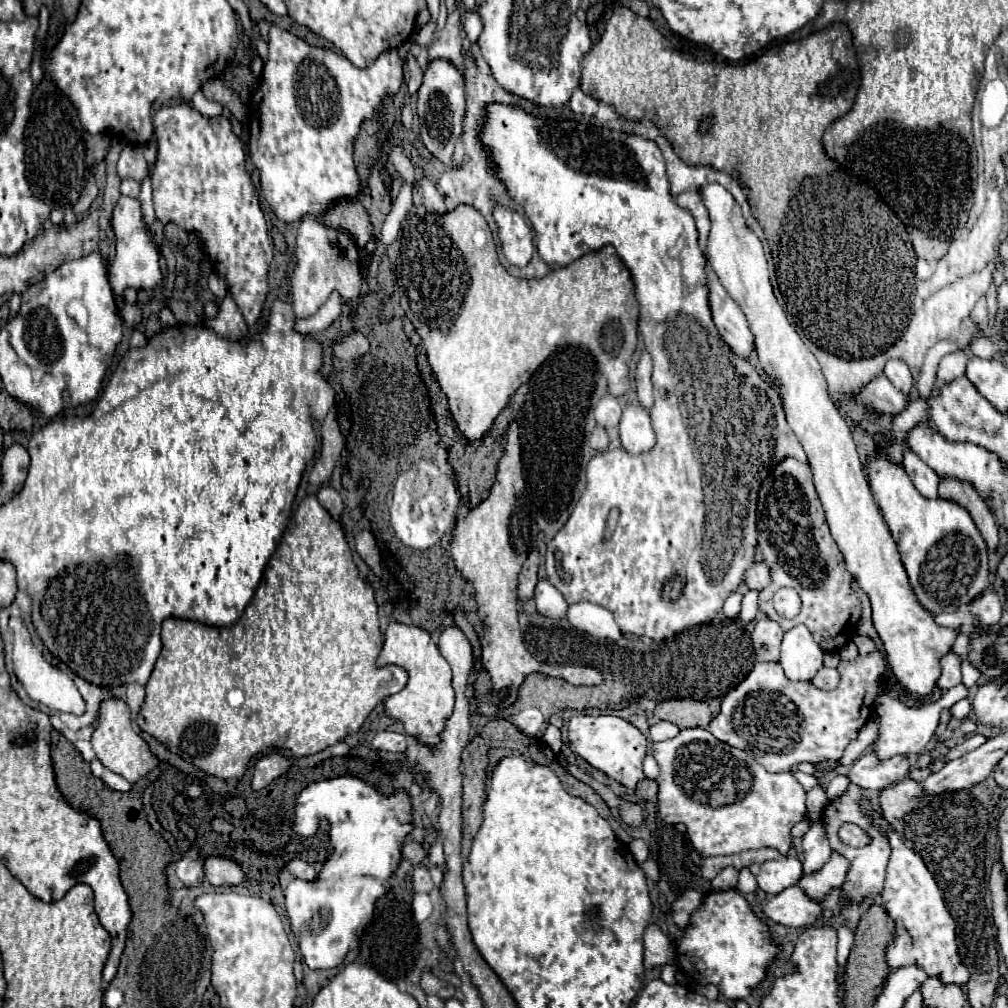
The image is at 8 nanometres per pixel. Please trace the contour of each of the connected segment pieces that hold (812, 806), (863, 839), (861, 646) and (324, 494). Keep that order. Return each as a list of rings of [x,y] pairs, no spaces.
[[[817,783],[809,793],[807,793],[807,815],[811,821],[821,819],[823,809],[829,805],[829,799],[825,795],[825,787],[821,783]]]
[[[845,823],[845,825],[839,829],[839,837],[841,837],[843,843],[853,845],[853,847],[861,847],[861,845],[869,843],[869,837],[865,835],[865,831],[859,829],[857,825],[851,825],[851,823]]]
[[[857,633],[851,641],[857,645],[857,649],[859,649],[861,655],[867,655],[869,651],[875,651],[875,643],[873,643],[869,637],[865,637],[865,635],[859,635],[859,633]]]
[[[321,487],[319,493],[317,493],[317,498],[319,503],[329,511],[329,515],[333,519],[341,521],[341,515],[343,515],[344,509],[343,499],[333,487]]]

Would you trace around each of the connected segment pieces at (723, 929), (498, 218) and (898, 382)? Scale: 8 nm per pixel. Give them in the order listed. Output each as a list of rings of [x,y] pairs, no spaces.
[[[737,891],[705,895],[701,911],[693,915],[693,923],[675,945],[681,971],[685,971],[693,983],[713,983],[733,1001],[745,999],[753,987],[757,987],[777,953],[777,947],[769,941],[767,927],[753,915],[747,901]]]
[[[497,205],[493,209],[493,217],[499,227],[499,239],[505,259],[517,267],[529,265],[535,245],[531,237],[531,227],[527,225],[525,217],[505,205]]]
[[[891,359],[887,361],[885,365],[885,377],[895,385],[895,389],[903,391],[903,393],[909,393],[911,387],[913,387],[913,377],[911,377],[911,371],[909,367],[899,361],[899,359]]]

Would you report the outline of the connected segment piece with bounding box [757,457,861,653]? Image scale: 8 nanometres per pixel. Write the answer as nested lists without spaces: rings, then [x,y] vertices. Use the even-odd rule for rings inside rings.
[[[785,457],[761,483],[757,497],[757,533],[763,561],[771,569],[771,583],[759,593],[759,609],[769,619],[777,621],[783,631],[803,623],[809,627],[823,651],[839,651],[855,635],[861,605],[851,591],[851,575],[835,539],[829,533],[807,463]],[[781,587],[793,587],[803,601],[801,613],[795,619],[783,619],[773,609],[771,599]]]

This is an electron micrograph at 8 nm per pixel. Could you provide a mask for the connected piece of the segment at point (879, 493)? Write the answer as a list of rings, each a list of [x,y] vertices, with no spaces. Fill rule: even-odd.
[[[877,451],[877,457],[869,461],[867,473],[873,497],[897,541],[913,591],[929,611],[951,613],[989,587],[987,545],[967,509],[949,499],[923,497],[905,475],[905,469],[889,463],[883,451]]]

